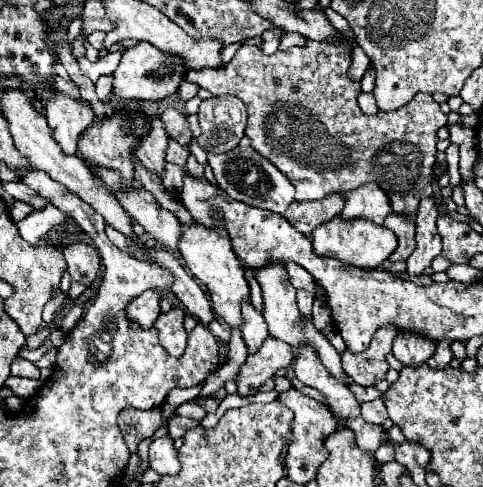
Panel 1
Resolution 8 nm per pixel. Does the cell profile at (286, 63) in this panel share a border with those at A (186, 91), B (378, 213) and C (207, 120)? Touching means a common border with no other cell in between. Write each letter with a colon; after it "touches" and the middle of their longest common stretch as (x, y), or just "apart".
A: touches (193, 82)
B: touches (388, 196)
C: touches (242, 103)

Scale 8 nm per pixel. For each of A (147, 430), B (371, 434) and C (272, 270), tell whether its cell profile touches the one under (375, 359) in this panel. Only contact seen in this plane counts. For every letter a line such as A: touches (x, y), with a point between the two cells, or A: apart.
A: apart
B: apart
C: touches (342, 366)

